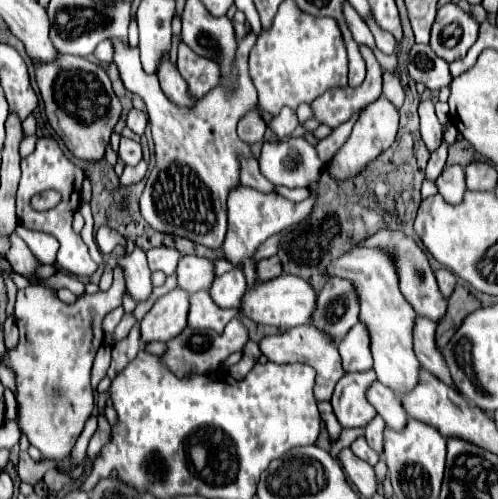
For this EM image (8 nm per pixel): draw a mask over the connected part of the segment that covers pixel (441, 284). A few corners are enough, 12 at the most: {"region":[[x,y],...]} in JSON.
{"region":[[438,269],[436,281],[444,297],[452,295],[456,277]]}

